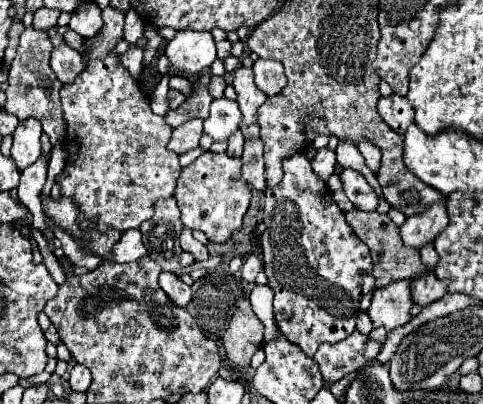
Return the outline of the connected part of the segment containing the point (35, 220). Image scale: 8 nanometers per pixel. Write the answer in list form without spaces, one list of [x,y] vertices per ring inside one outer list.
[[[42,153],[42,157],[36,163],[32,163],[32,167],[22,171],[20,185],[18,185],[18,197],[32,213],[32,225],[36,229],[40,229],[42,235],[50,241],[54,235],[44,225],[44,211],[42,211],[42,199],[40,199],[40,191],[42,191],[42,187],[46,183],[48,161],[50,161],[50,155]]]

